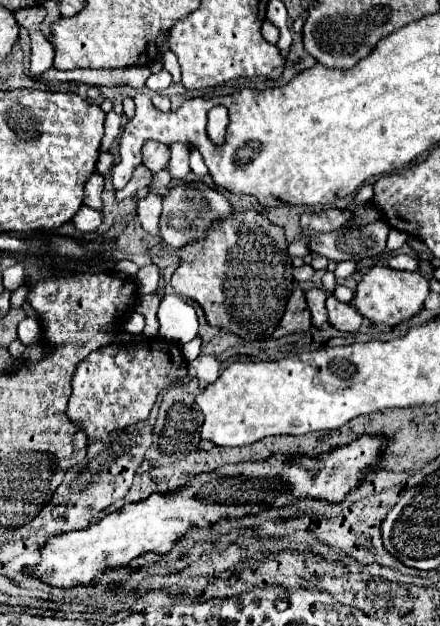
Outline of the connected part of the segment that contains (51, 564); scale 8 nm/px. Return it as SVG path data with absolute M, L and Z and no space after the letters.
M359 437L349 445L331 449L317 459L311 457L271 457L259 463L223 465L215 471L193 477L187 485L173 493L153 493L145 501L125 505L123 509L105 515L95 525L83 531L69 531L47 541L41 549L41 561L25 573L37 575L41 581L57 587L89 585L105 567L127 565L137 555L147 551L165 555L173 543L191 527L209 527L223 517L243 517L259 513L263 507L281 507L293 503L295 497L327 499L341 503L345 495L363 479L361 471L371 469L385 447L383 437Z

